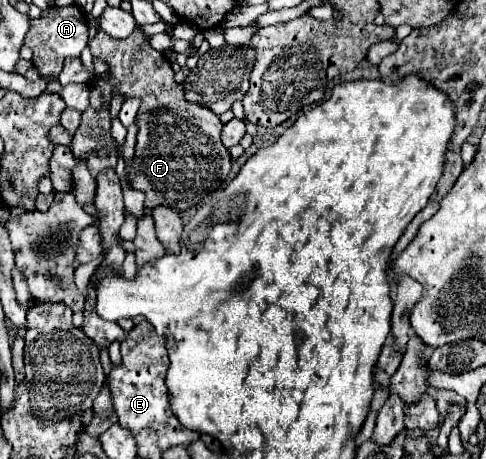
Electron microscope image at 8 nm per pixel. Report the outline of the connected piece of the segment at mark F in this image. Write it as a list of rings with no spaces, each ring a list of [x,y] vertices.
[[[139,28],[123,40],[99,30],[89,46],[95,58],[109,64],[109,76],[91,82],[91,106],[109,104],[115,94],[123,94],[125,100],[141,98],[137,114],[139,134],[129,176],[131,186],[145,194],[145,208],[171,206],[181,212],[219,190],[231,170],[229,150],[221,142],[223,122],[211,110],[185,100],[183,86],[173,82],[169,60],[151,48],[149,38]]]

